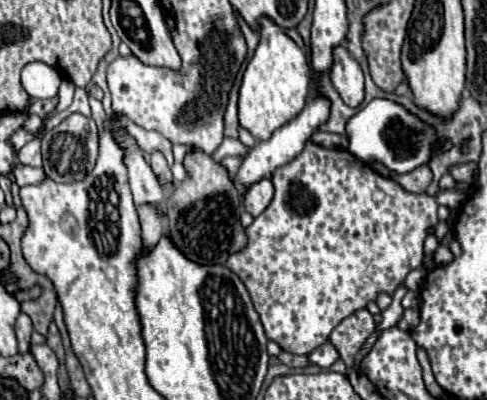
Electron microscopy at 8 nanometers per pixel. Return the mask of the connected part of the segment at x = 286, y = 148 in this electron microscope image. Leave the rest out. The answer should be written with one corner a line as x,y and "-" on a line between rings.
311,93
311,95
309,95
309,101
307,101
307,105
305,105
305,109
303,109
291,123
283,125
281,129
277,129
277,131
271,135
271,139
261,141
259,145
255,145
255,147
251,149
251,153
245,157
245,161
243,161
241,169
239,169
239,175
237,175
235,183
249,185
249,183
255,183
257,179
263,179
263,177
269,177
269,179
271,179
271,173
273,173
277,167
285,165
287,161
291,161
295,155
301,153
305,141
309,141
311,133
317,131
319,125
327,121
327,117
329,117
329,101
327,101
325,97
319,97
319,95

